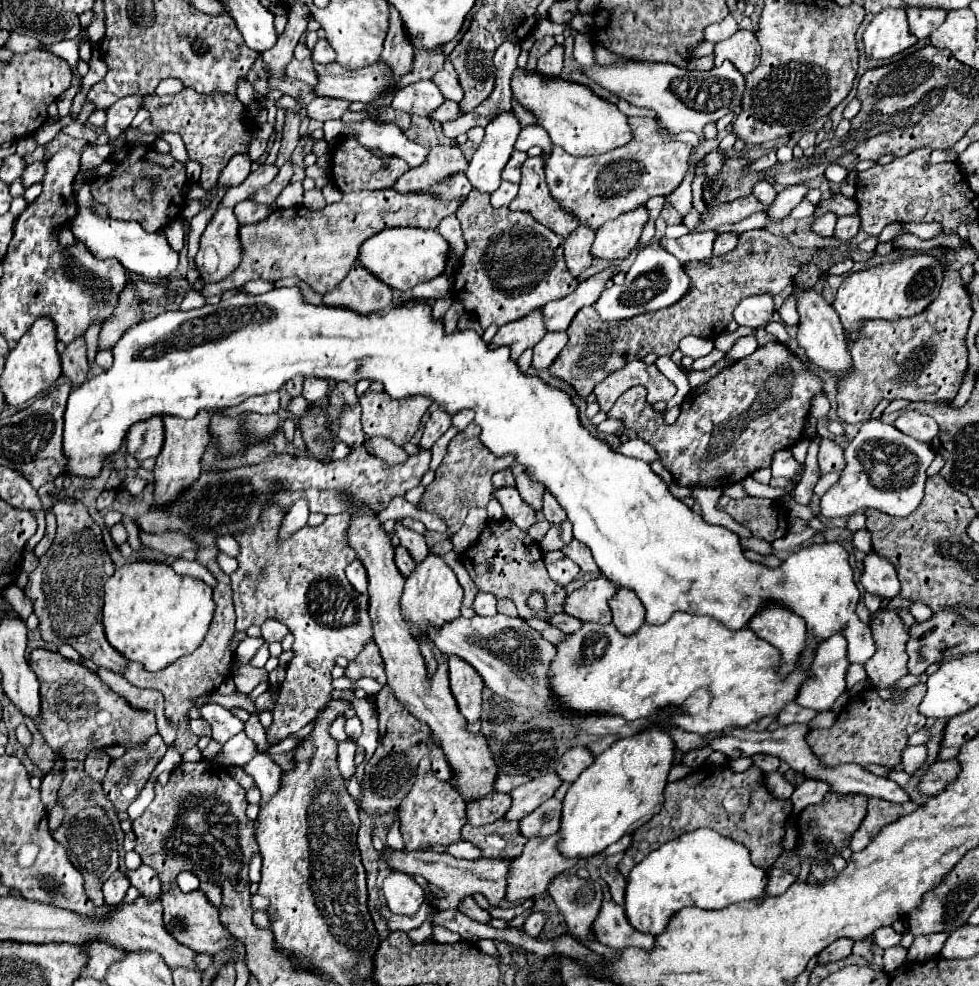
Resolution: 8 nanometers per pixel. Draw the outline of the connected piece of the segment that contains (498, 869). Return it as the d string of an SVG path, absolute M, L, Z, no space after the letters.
M392 850L392 852L384 852L382 860L392 868L392 870L400 870L406 874L420 874L424 876L428 882L436 884L442 892L444 898L437 898L433 905L439 910L447 910L457 908L458 903L474 894L474 892L482 892L488 902L492 906L498 906L500 900L504 898L504 890L506 890L506 866L510 862L494 862L490 858L476 858L476 860L460 860L454 858L450 854L436 854L436 852L400 852L400 850Z

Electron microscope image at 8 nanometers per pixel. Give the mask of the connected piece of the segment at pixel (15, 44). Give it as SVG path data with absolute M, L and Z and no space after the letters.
M16 32L10 34L10 40L8 40L6 48L12 50L12 52L26 52L26 50L34 50L34 48L48 50L46 44L40 42L38 38L34 38L34 36L22 36L22 34L16 34Z

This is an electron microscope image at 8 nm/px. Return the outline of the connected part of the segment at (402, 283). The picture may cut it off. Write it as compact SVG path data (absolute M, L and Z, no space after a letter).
M413 227L386 228L374 234L372 238L368 238L360 246L358 262L392 290L406 292L406 290L412 290L416 284L422 284L440 276L446 266L448 250L450 246L440 236L438 230L418 230Z

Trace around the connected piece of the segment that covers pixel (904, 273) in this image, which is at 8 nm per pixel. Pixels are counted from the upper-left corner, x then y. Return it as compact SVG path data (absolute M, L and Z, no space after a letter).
M926 254L906 256L898 262L886 262L876 268L850 274L836 292L834 310L838 312L850 340L856 342L866 320L900 320L920 314L938 294L942 282L942 264Z

